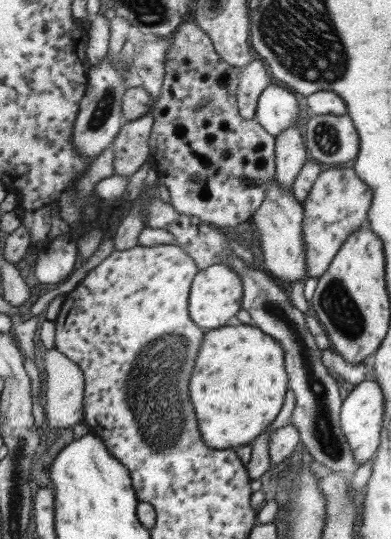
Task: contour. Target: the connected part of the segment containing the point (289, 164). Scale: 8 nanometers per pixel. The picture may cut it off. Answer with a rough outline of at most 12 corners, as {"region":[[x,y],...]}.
{"region":[[297,126],[274,137],[274,180],[291,190],[308,158]]}

